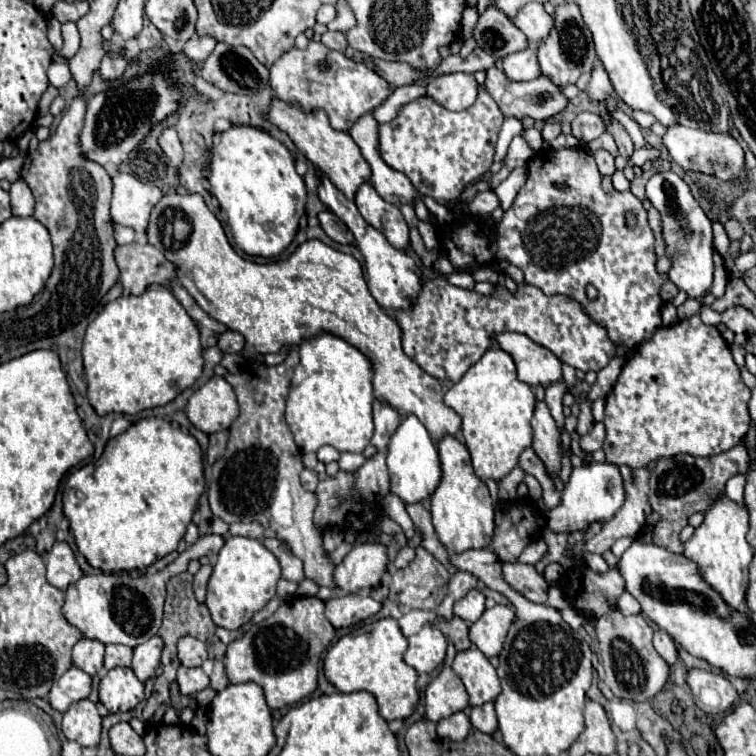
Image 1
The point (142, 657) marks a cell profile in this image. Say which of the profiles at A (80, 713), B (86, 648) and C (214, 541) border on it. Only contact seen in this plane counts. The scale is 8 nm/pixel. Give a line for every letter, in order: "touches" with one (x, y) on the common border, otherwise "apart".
A: apart
B: apart
C: touches (146, 641)

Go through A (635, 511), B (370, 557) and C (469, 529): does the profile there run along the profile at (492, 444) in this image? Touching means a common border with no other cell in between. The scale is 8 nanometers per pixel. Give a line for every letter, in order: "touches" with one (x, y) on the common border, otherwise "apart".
A: apart
B: apart
C: touches (471, 460)

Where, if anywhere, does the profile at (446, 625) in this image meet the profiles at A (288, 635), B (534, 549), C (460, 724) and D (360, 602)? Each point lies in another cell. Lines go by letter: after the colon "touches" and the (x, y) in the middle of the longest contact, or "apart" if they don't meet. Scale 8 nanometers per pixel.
A: apart
B: apart
C: apart
D: apart

